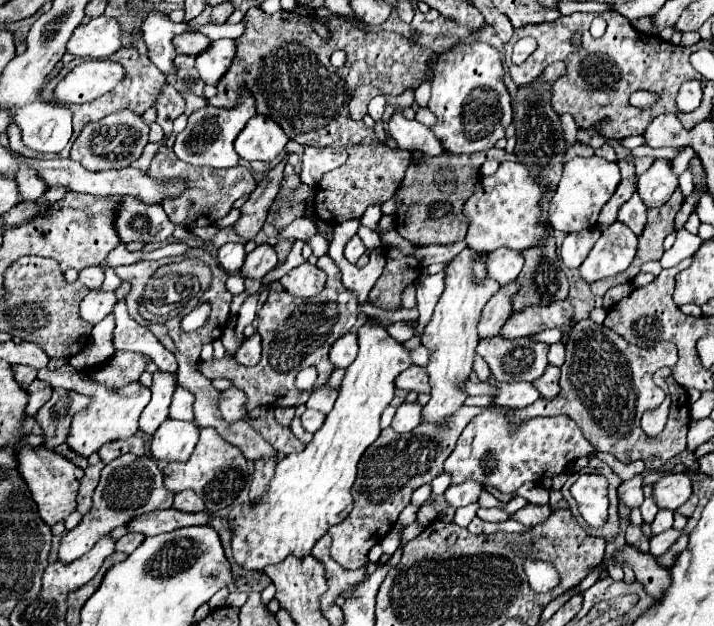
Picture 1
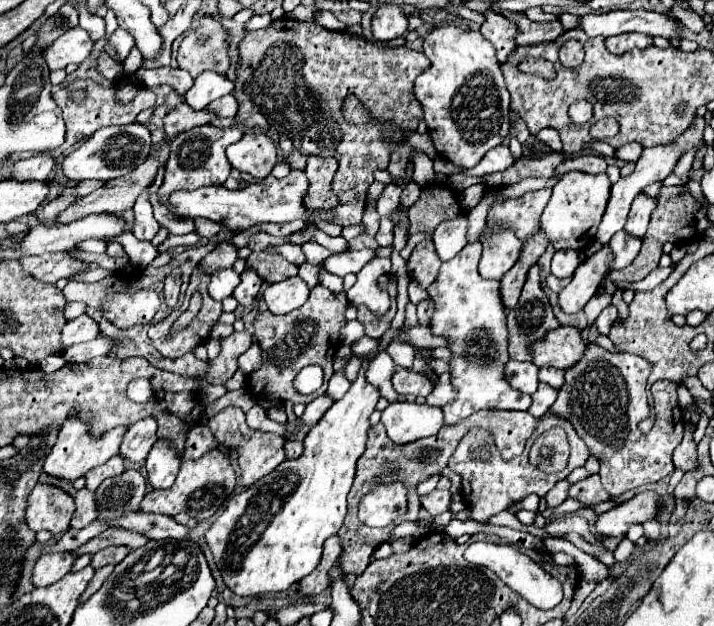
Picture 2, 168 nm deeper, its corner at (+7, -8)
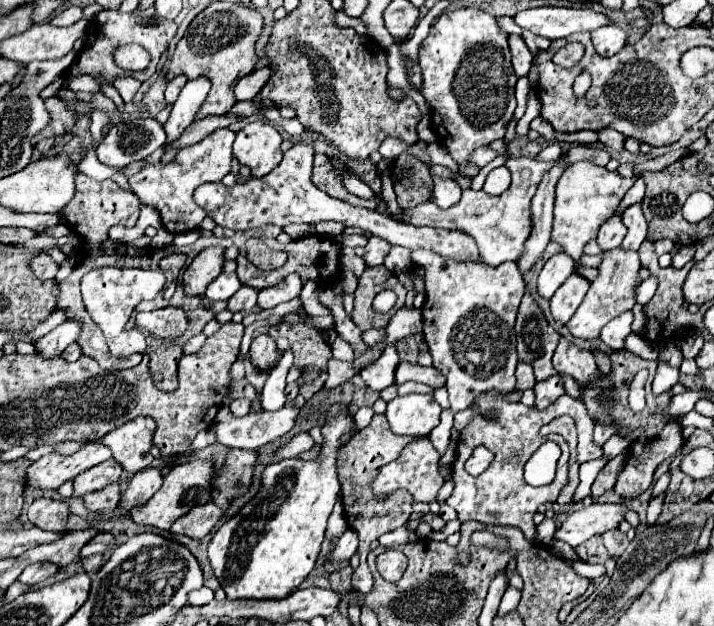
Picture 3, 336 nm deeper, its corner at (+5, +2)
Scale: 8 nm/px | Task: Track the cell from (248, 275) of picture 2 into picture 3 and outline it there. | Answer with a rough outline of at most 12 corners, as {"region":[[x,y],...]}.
{"region":[[250,286],[228,300],[228,310],[242,312],[256,306],[258,290]]}

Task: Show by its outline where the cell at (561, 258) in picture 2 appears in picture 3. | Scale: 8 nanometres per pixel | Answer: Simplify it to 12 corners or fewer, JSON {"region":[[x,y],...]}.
{"region":[[566,252],[554,254],[538,276],[538,292],[550,298],[574,272]]}

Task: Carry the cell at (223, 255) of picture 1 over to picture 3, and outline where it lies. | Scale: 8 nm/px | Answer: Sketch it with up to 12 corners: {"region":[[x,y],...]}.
{"region":[[222,272],[206,296],[228,300],[240,288],[236,272]]}

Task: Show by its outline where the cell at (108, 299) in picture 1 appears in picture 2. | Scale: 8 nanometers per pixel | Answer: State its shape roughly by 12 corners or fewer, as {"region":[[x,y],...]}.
{"region":[[88,316],[68,322],[62,330],[62,350],[94,340],[98,324]]}

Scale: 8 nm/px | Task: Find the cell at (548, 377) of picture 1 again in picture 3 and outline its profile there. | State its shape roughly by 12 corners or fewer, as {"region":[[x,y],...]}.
{"region":[[562,378],[536,382],[536,408],[548,408],[564,394]]}

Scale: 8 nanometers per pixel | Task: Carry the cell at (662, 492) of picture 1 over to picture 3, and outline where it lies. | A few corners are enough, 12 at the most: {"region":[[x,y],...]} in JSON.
{"region":[[592,502],[572,512],[556,538],[572,548],[616,530],[624,502]]}

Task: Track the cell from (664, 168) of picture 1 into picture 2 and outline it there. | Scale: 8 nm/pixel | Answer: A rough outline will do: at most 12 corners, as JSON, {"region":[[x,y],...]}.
{"region":[[638,194],[624,232],[642,240],[656,198]]}

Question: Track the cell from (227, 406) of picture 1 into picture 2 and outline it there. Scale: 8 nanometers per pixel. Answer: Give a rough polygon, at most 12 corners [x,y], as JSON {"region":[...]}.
{"region":[[234,406],[208,418],[218,442],[238,450],[244,486],[286,460],[278,434],[250,430]]}

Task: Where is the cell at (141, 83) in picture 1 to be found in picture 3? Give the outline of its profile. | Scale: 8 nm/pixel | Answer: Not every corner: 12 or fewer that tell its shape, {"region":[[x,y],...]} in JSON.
{"region":[[48,98],[52,122],[44,138],[72,132],[76,116],[94,112],[92,102]]}

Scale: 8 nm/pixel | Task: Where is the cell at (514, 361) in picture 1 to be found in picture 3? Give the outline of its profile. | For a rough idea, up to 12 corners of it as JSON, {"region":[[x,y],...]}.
{"region":[[520,362],[516,368],[516,386],[534,388],[534,370]]}

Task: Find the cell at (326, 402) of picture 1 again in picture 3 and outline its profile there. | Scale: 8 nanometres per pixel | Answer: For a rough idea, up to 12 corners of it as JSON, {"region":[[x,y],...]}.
{"region":[[336,336],[332,344],[334,358],[354,360],[352,346]]}

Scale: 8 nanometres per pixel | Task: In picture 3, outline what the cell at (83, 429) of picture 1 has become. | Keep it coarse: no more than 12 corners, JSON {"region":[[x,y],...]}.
{"region":[[102,442],[70,456],[52,452],[32,462],[26,484],[42,490],[112,458]]}

